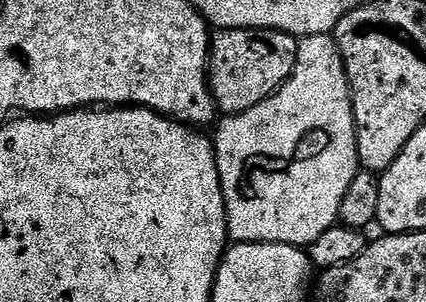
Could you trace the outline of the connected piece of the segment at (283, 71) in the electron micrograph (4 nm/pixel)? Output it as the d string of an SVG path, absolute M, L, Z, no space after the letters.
M218 30L210 43L208 81L215 107L229 116L256 108L292 76L299 39L279 30Z

